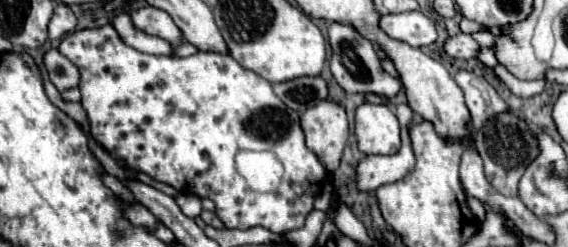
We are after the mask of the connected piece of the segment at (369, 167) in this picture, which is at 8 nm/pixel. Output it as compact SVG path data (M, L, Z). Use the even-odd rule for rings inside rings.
M399 105L395 111L401 123L401 149L395 155L365 155L357 165L357 189L359 191L375 191L385 183L399 181L415 167L415 157L409 141L409 125L413 119L413 111L409 105Z

